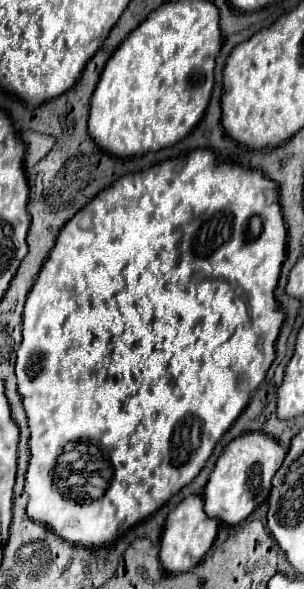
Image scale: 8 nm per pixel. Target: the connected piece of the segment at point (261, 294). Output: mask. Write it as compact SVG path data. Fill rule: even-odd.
M206 148L194 150L182 158L166 160L148 170L122 176L112 186L96 194L70 222L66 222L28 294L22 320L22 344L16 360L18 392L22 396L30 428L26 492L30 496L28 516L32 520L44 522L70 544L102 550L114 544L126 528L154 514L170 496L198 476L216 442L242 414L252 392L264 380L270 364L274 362L274 344L284 322L284 314L274 298L274 288L278 284L284 256L286 226L278 198L278 184L262 176L258 170L244 170L238 164L218 162L216 154L210 154ZM256 216L262 222L260 230L254 226Z

